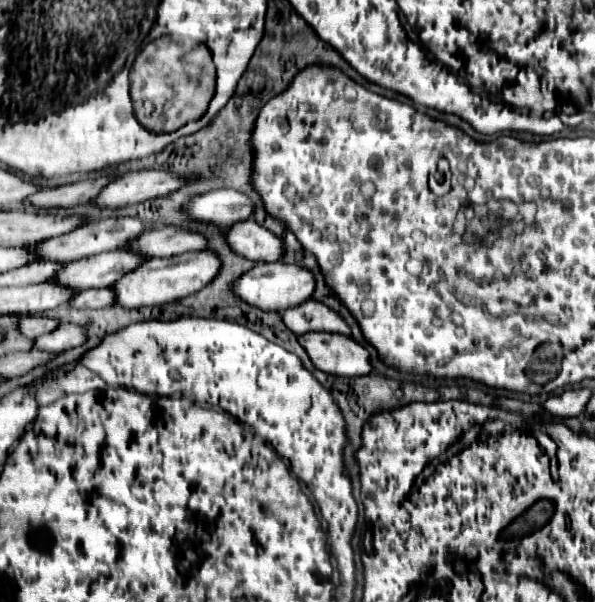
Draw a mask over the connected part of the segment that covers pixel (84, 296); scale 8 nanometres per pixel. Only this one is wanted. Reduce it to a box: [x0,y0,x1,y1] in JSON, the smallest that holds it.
[70,287,116,309]

